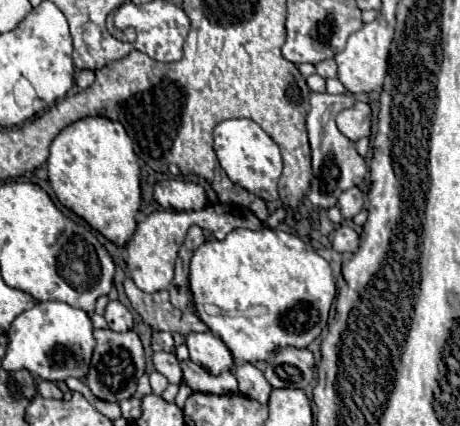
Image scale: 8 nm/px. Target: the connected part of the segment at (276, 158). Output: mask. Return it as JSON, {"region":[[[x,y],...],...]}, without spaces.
{"region":[[[247,118],[223,120],[213,130],[213,138],[215,138],[213,148],[219,158],[219,164],[233,184],[239,184],[241,188],[245,188],[247,192],[253,192],[255,196],[259,196],[265,202],[279,198],[277,182],[279,182],[279,176],[283,170],[279,146],[263,132],[263,128],[259,124],[255,124],[253,120],[247,120]]]}

